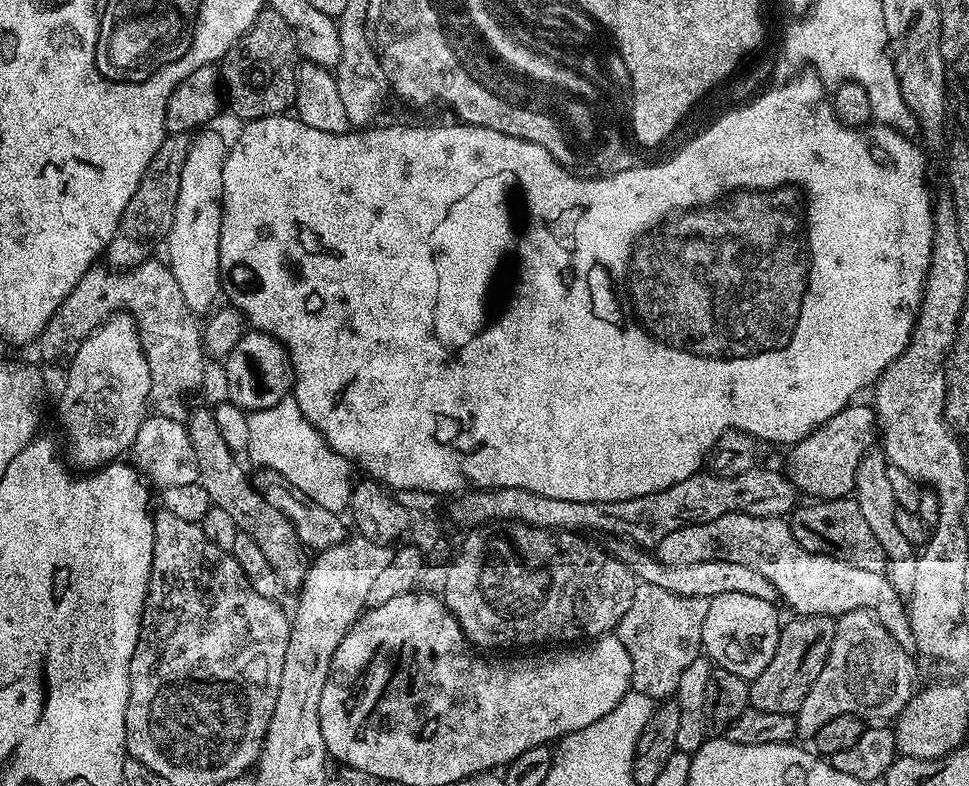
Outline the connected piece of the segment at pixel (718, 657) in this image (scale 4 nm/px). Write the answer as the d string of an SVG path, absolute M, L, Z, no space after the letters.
M718 594L709 600L704 623L703 655L717 668L730 670L751 682L774 658L774 646L778 646L782 619L776 613L777 605L762 602L762 598L750 598L750 594Z

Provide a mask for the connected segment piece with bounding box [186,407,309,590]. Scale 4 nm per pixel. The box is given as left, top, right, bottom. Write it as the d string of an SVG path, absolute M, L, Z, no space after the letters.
M211 407L196 408L193 412L191 409L186 416L186 427L194 446L194 458L198 458L198 483L202 490L206 490L206 494L210 494L212 507L226 510L226 514L234 518L234 526L258 542L262 554L266 554L266 560L270 566L274 566L274 574L278 574L285 589L299 589L308 573L309 561L304 560L306 549L300 543L290 518L286 518L282 510L270 506L268 499L256 491L250 476L244 473L243 466L236 461L239 460L237 453L226 446L226 438L222 438L218 430L218 422Z

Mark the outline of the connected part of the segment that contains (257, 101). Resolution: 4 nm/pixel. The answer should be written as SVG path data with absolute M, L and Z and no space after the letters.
M264 7L254 18L254 26L238 38L235 46L225 54L218 71L226 89L226 104L232 107L240 122L261 120L267 116L287 113L296 102L296 70L298 49L296 34L286 26L282 14Z

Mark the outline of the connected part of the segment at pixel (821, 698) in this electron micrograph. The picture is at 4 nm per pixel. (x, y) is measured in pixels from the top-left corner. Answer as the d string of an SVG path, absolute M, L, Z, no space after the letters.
M850 610L846 614L835 617L836 629L834 638L830 642L830 654L826 658L826 666L822 666L822 674L818 674L818 682L810 686L810 694L806 694L806 702L796 711L796 731L801 737L811 738L816 731L830 718L838 714L865 714L869 712L873 721L888 722L899 716L906 702L914 691L912 685L912 664L908 661L905 645L897 644L895 638L874 618L872 612L866 610Z

